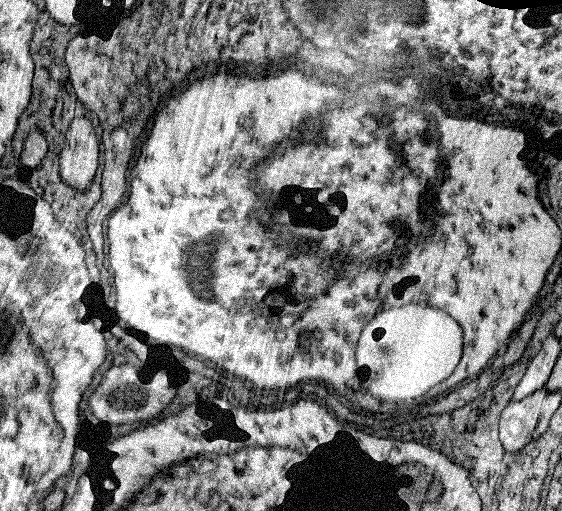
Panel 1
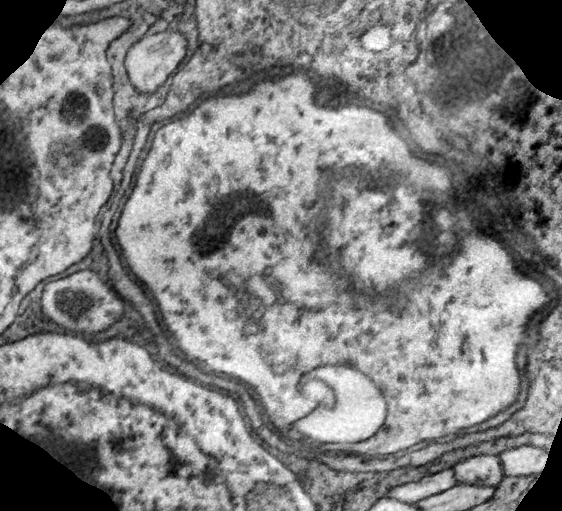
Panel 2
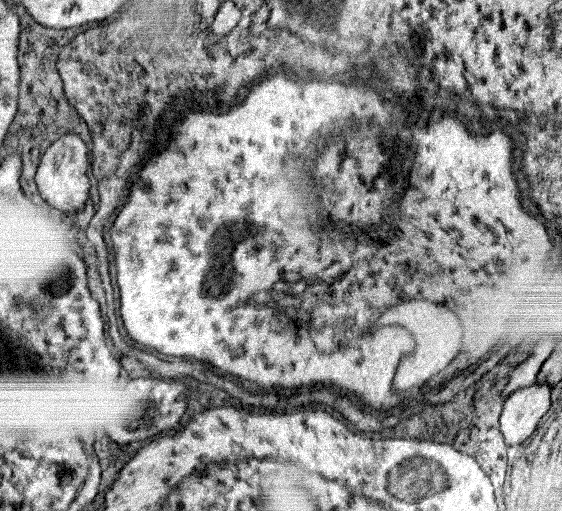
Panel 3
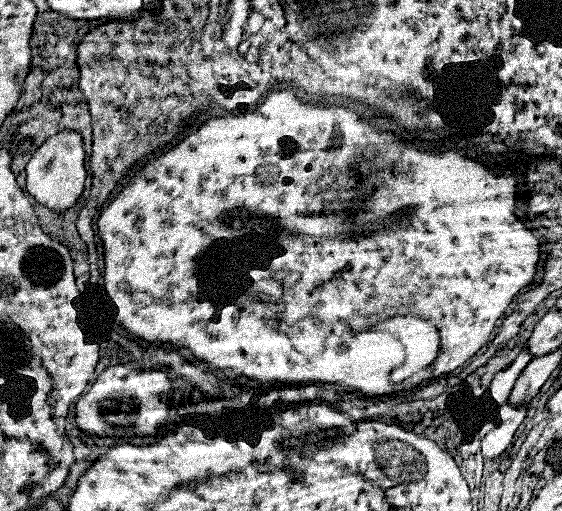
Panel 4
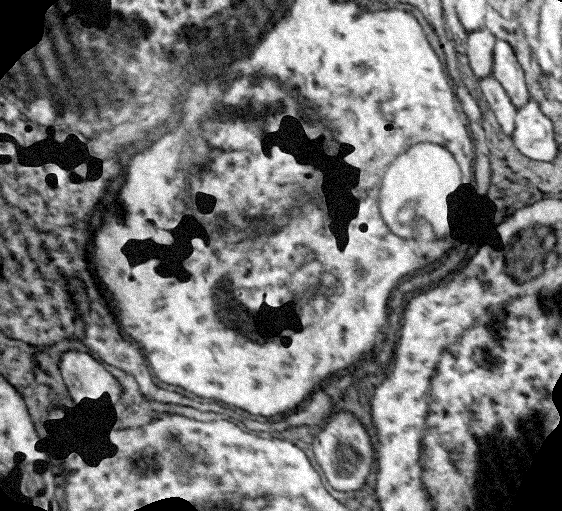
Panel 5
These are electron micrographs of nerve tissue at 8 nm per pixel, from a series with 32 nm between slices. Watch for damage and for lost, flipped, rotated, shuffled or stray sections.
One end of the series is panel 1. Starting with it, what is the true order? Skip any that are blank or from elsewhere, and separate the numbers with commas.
1, 5, 2, 3, 4

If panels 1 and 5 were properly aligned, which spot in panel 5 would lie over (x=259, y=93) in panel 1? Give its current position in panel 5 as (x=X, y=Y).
(x=131, y=189)

